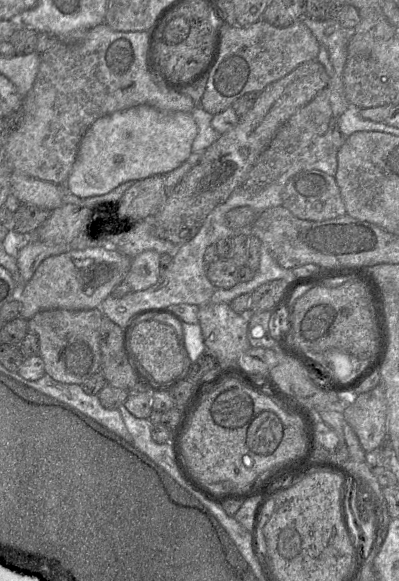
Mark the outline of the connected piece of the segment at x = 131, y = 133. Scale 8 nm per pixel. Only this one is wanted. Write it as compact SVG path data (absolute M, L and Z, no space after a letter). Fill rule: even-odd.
M138 105L101 117L82 137L65 186L84 199L107 194L125 182L169 173L193 153L197 133L191 113L165 112L150 105Z

